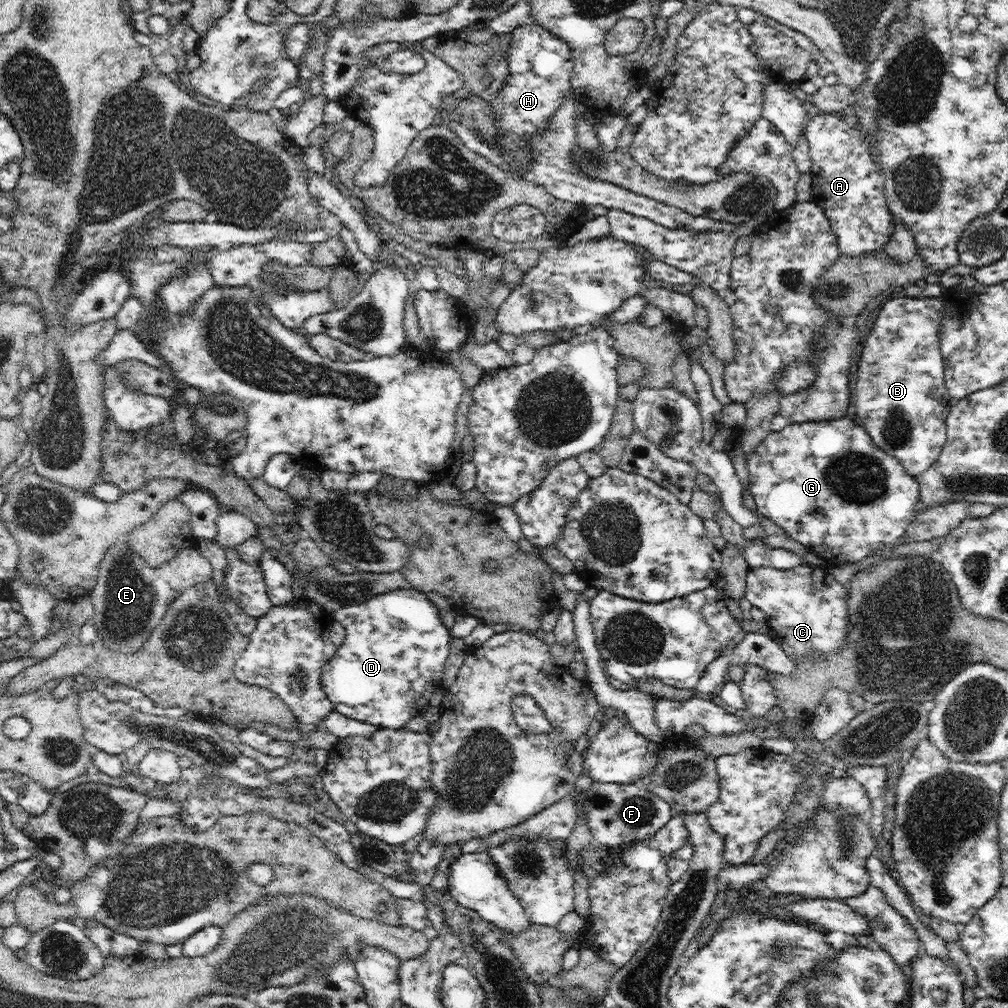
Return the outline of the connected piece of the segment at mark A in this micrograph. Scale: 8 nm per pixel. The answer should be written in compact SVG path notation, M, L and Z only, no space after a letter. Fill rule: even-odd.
M819 112L807 122L804 135L812 159L811 200L828 217L840 255L855 257L882 249L891 239L894 216L885 197L884 178L857 126L849 126L839 114Z

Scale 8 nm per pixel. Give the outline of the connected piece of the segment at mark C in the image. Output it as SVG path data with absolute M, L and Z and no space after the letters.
M800 565L789 570L779 570L772 566L752 568L748 572L745 586L746 600L764 613L768 627L772 630L772 632L770 630L770 636L780 643L784 653L792 657L794 662L813 659L816 655L825 657L837 651L845 643L849 627L848 597L848 587L840 584L828 567L810 565Z

